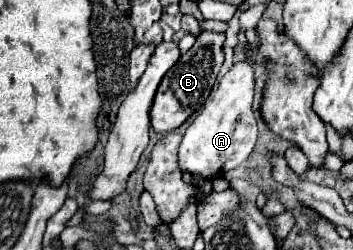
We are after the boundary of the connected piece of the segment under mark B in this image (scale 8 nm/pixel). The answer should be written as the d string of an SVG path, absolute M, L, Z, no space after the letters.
M202 32L194 46L166 72L166 76L162 78L152 110L150 110L150 118L152 118L152 130L166 134L176 130L178 126L182 126L192 112L196 112L208 98L212 84L216 80L216 74L222 66L224 54L222 54L222 44L226 40L226 34L216 34L216 32Z

